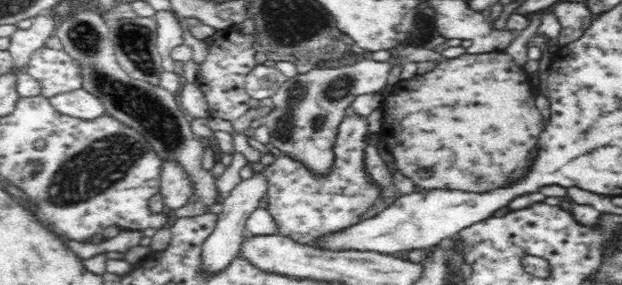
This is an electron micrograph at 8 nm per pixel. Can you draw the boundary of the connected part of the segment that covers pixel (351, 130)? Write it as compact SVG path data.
M354 111L341 118L332 142L331 164L321 172L315 171L293 153L275 152L275 158L265 166L262 178L266 209L279 235L301 246L325 250L327 239L363 222L384 197L383 184L371 175L367 167L366 148L372 136L367 117Z

